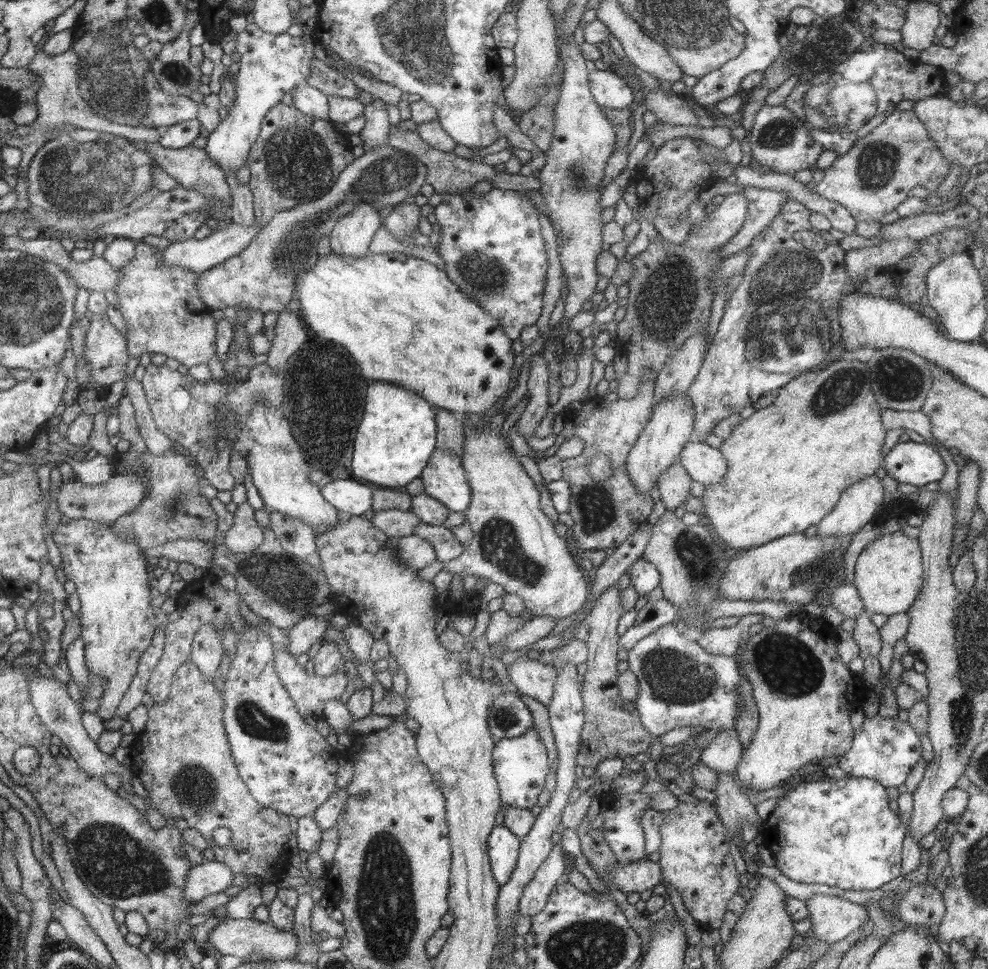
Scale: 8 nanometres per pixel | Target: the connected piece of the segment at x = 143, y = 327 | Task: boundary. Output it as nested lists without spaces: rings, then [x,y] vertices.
[[[136,241],[134,258],[119,271],[121,279],[114,289],[119,298],[116,309],[121,312],[126,322],[125,340],[130,343],[129,359],[140,359],[140,356],[146,353],[162,354],[190,368],[206,364],[212,354],[216,354],[216,318],[210,314],[212,310],[206,302],[202,301],[197,282],[200,273],[183,266],[165,266],[161,250],[144,241]]]

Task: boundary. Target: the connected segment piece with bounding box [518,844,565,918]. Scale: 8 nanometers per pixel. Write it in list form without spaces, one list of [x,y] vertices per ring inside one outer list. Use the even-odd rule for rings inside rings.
[[[554,845],[548,858],[540,865],[524,887],[518,912],[521,917],[536,917],[546,907],[550,893],[564,879],[565,858],[562,846]]]

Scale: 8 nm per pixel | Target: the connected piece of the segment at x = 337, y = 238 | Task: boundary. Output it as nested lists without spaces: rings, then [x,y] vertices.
[[[363,202],[341,216],[329,235],[331,252],[350,258],[366,255],[372,237],[383,224],[378,215],[380,209],[371,202]]]

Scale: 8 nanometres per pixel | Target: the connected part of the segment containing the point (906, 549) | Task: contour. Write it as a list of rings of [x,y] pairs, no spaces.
[[[903,531],[891,532],[876,537],[868,543],[857,559],[856,572],[854,572],[853,585],[857,588],[864,608],[871,614],[893,614],[906,613],[921,592],[922,586],[922,557],[918,539],[906,536]]]

